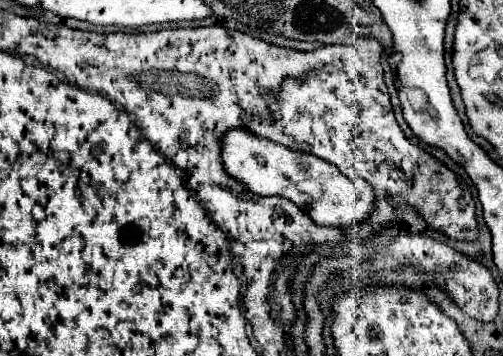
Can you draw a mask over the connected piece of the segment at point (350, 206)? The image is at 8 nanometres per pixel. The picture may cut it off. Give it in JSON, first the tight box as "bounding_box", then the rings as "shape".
{"bounding_box":[220,128,374,226],"shape":[[[230,128],[220,140],[220,160],[230,174],[248,192],[256,196],[282,196],[296,202],[316,224],[350,226],[356,220],[368,218],[374,206],[374,190],[368,182],[360,186],[344,176],[336,166],[310,156],[306,152],[290,150],[288,146],[260,138],[246,128]]]}

